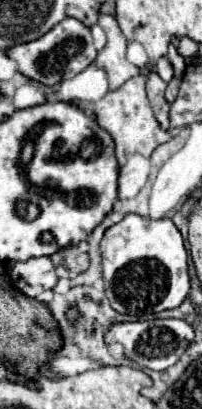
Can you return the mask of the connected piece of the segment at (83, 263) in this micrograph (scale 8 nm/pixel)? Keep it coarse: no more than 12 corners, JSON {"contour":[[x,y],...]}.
{"contour":[[65,247],[59,253],[71,275],[89,267],[89,255],[77,247]]}

